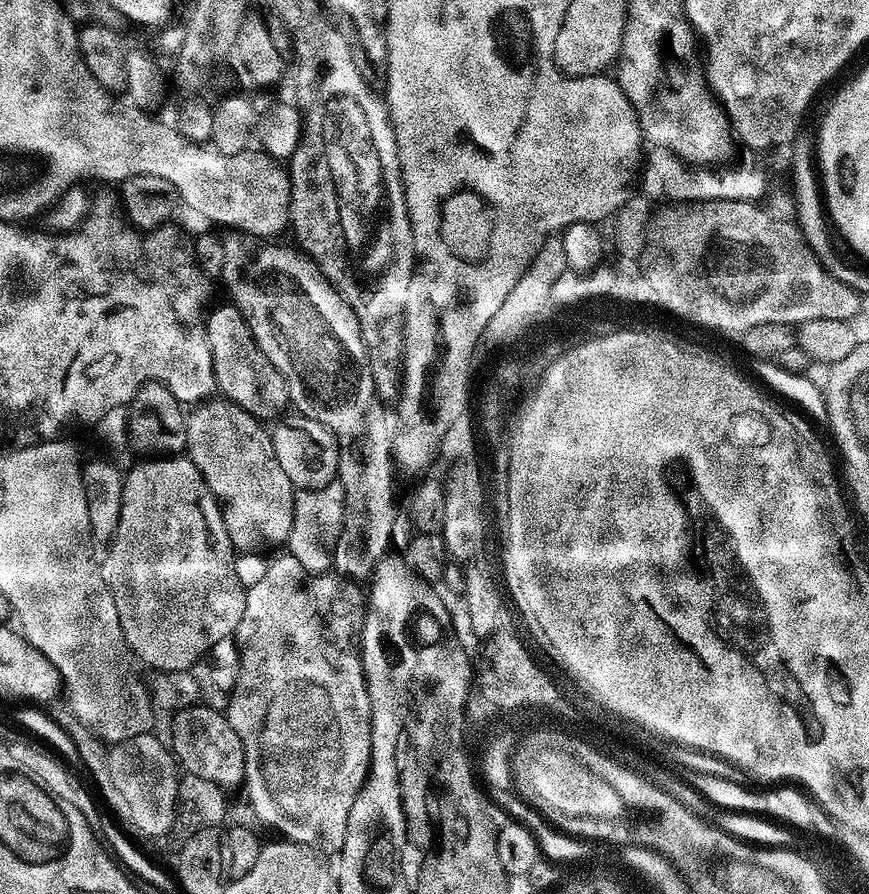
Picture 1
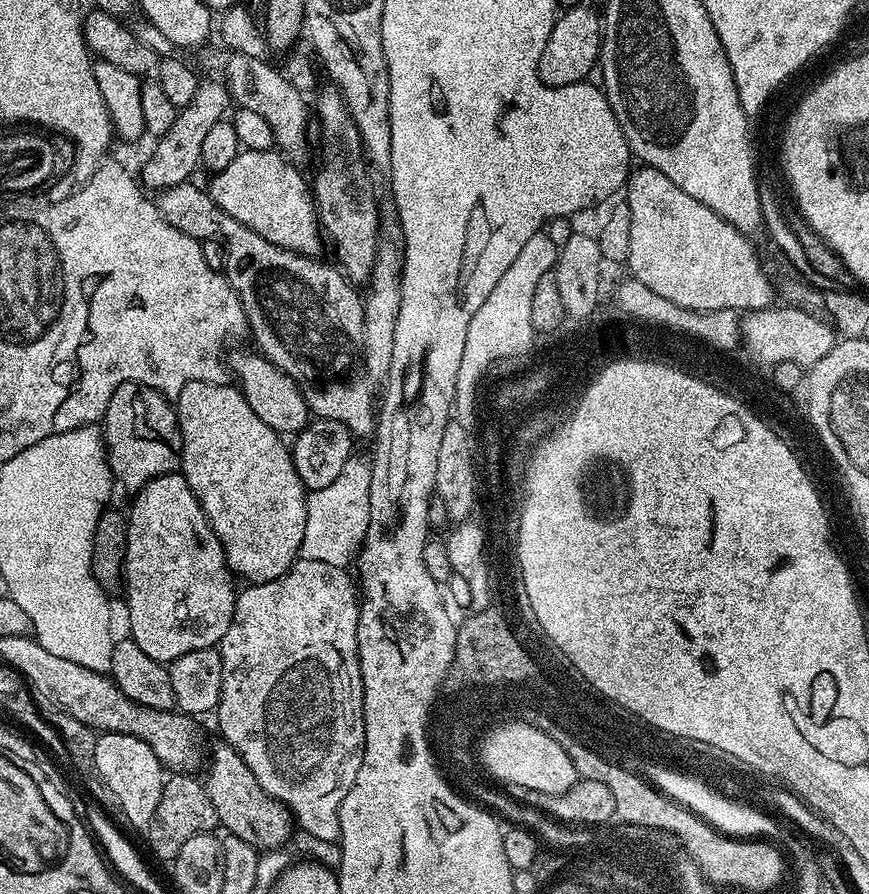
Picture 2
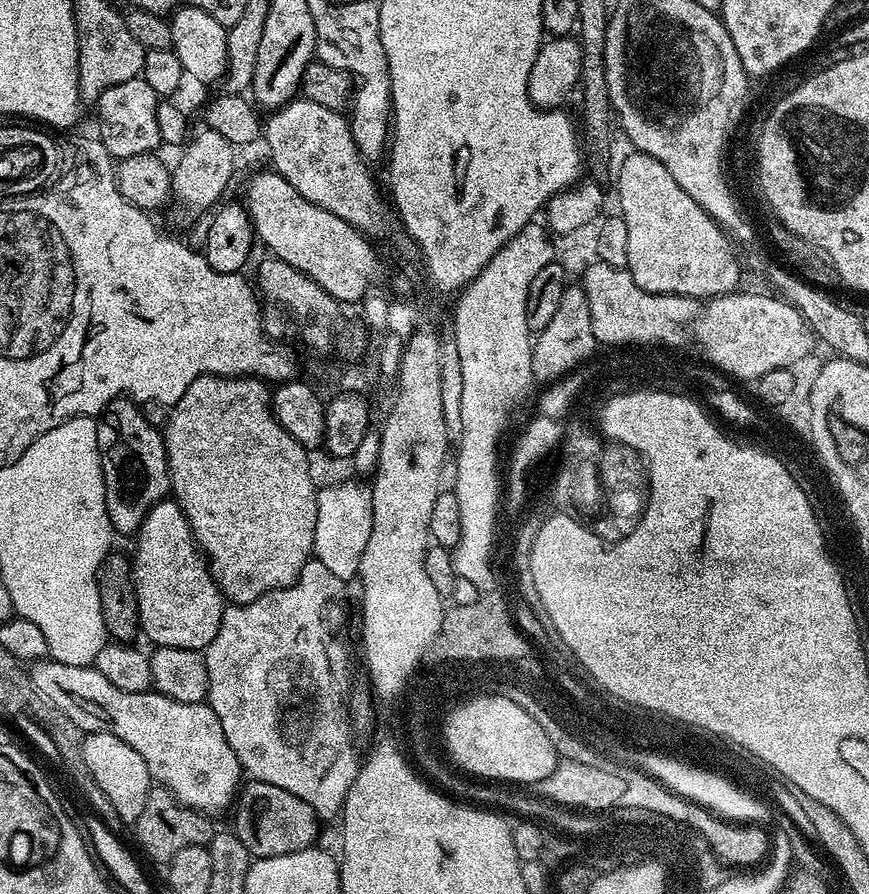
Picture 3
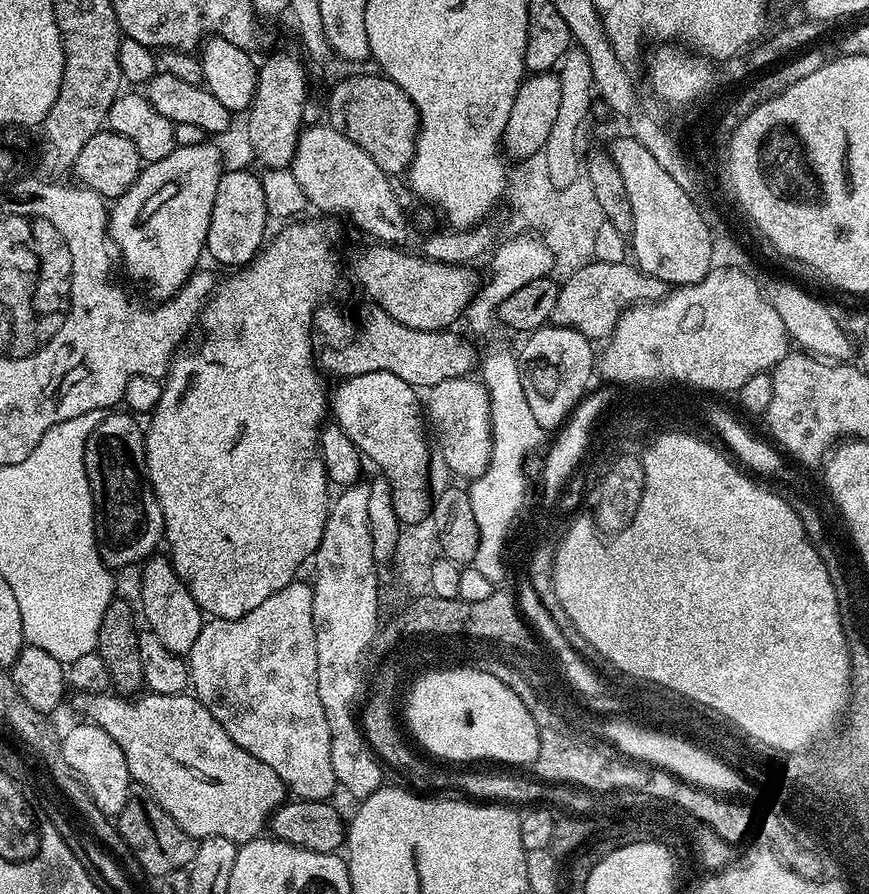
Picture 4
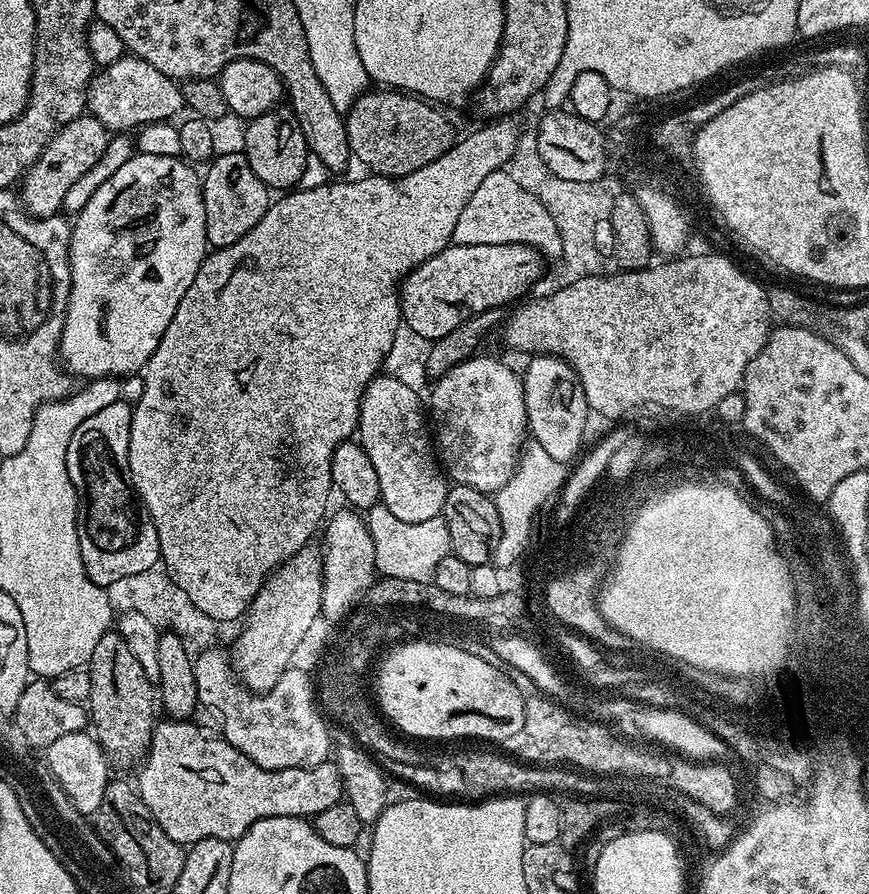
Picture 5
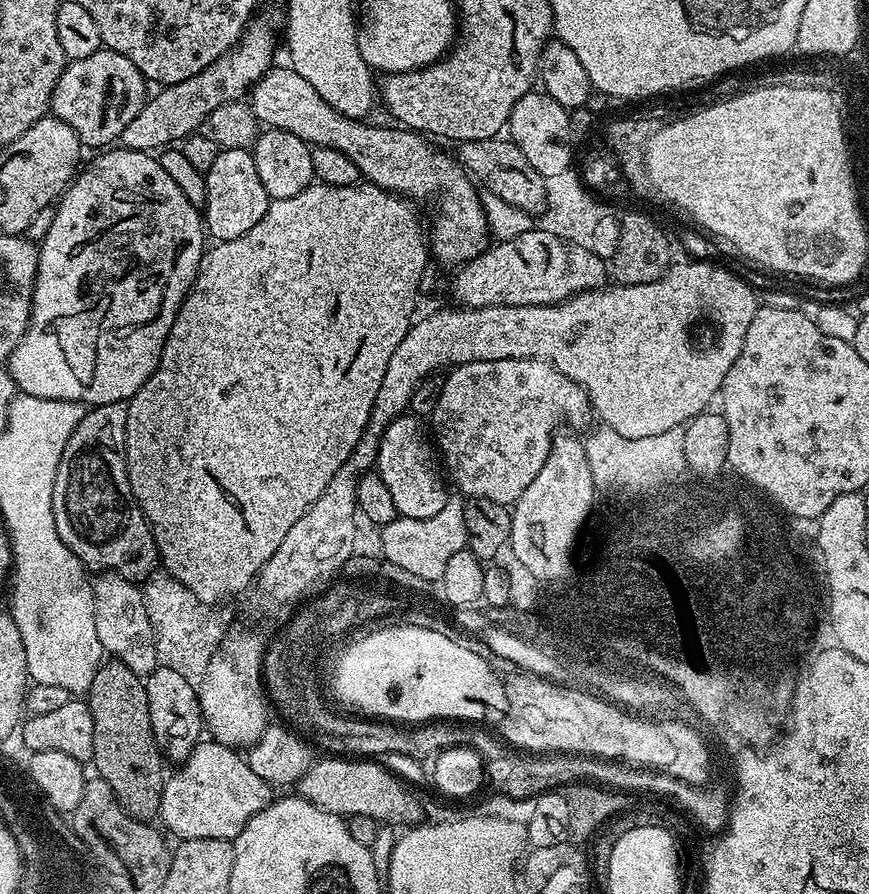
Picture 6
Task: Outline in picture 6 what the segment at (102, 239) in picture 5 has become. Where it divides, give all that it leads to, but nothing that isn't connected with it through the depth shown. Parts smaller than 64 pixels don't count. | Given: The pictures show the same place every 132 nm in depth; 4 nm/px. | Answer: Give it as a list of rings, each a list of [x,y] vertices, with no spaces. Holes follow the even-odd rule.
[[[112,146],[97,156],[100,157],[88,169],[85,167],[65,188],[63,196],[55,205],[54,222],[50,222],[50,230],[46,230],[43,240],[39,241],[36,281],[32,287],[32,313],[18,346],[14,346],[8,359],[8,373],[12,375],[12,381],[20,392],[30,394],[34,398],[74,400],[85,406],[127,402],[147,382],[150,374],[154,374],[162,358],[166,338],[174,326],[174,318],[186,294],[192,289],[192,283],[196,281],[200,258],[206,251],[206,229],[201,209],[192,204],[186,194],[182,194],[178,182],[174,182],[174,178],[170,178],[170,174],[162,170],[155,155],[133,148]]]

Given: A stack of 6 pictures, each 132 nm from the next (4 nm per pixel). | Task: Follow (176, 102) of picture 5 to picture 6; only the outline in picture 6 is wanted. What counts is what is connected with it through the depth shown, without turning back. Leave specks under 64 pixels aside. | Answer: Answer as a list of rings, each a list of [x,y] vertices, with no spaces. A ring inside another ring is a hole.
[[[102,46],[90,58],[65,63],[52,91],[50,112],[80,135],[81,145],[100,150],[119,141],[122,130],[144,109],[144,87],[144,76],[130,58]]]

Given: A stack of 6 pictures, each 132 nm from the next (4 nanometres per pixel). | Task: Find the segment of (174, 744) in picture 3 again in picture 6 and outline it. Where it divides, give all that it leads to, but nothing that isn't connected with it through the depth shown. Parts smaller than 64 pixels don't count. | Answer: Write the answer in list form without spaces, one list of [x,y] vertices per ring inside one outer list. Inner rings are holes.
[[[199,743],[177,768],[180,769],[173,776],[171,773],[164,781],[159,819],[164,820],[163,827],[169,833],[172,831],[177,836],[175,839],[180,842],[198,838],[235,841],[237,834],[246,826],[246,822],[250,822],[254,814],[261,812],[274,799],[273,785],[262,782],[262,778],[258,778],[258,774],[250,770],[247,759],[237,749],[228,748],[225,744]],[[368,758],[317,759],[300,779],[299,795],[330,814],[347,818],[365,816],[381,825],[415,826],[421,823],[420,804],[407,792],[409,789],[382,763]]]

